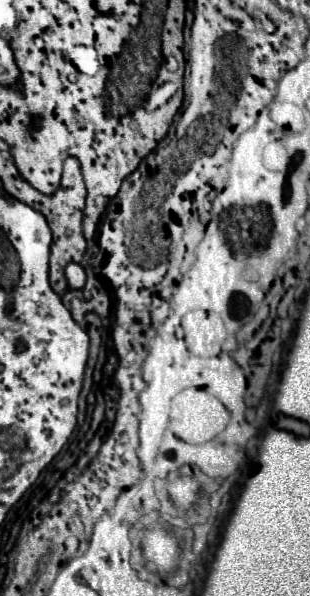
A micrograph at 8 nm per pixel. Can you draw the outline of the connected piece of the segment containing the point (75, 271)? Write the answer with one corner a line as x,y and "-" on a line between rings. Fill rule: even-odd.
69,263
68,273
70,273
69,286
71,290
81,290
85,286
85,271
80,264

